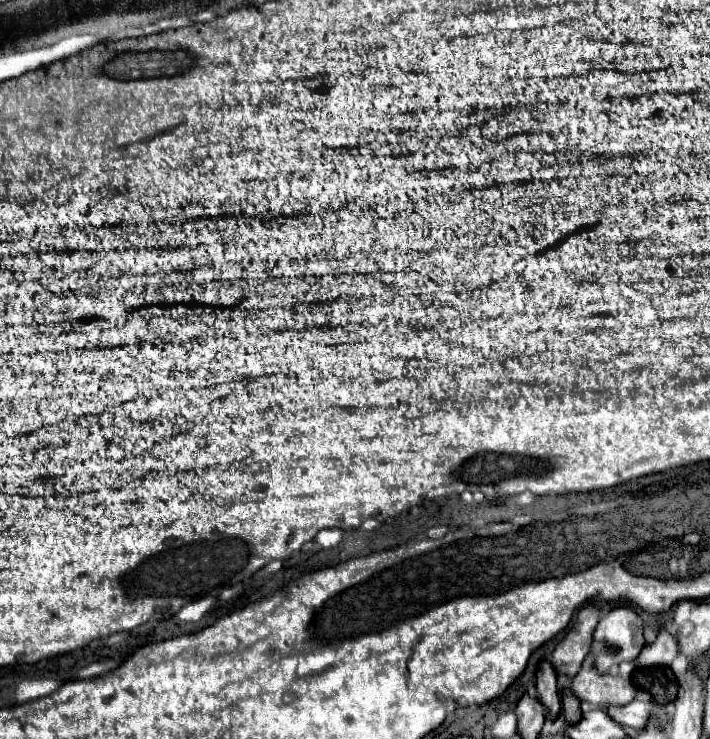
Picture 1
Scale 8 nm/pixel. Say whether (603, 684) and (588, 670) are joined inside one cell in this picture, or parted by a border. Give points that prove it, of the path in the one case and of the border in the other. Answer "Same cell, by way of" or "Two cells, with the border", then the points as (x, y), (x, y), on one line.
Same cell, by way of (594, 678)

